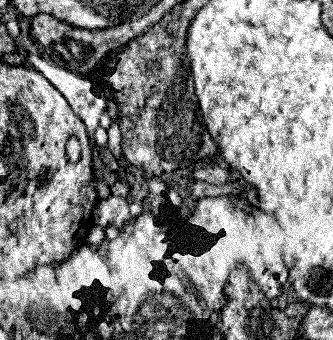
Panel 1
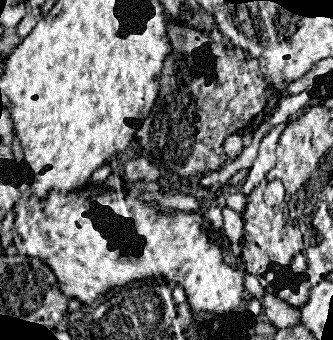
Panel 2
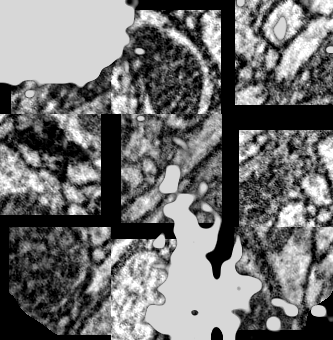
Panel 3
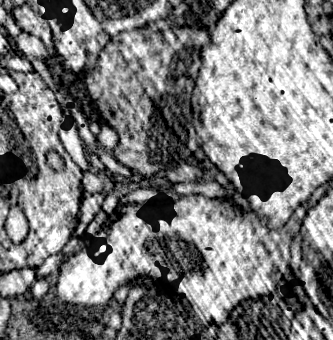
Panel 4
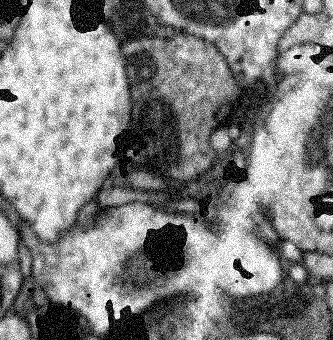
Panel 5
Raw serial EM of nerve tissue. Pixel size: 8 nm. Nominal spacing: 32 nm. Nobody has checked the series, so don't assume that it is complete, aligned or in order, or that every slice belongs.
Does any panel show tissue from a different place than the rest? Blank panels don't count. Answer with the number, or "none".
3

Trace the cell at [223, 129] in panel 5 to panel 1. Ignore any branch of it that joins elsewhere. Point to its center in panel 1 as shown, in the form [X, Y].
[113, 134]

